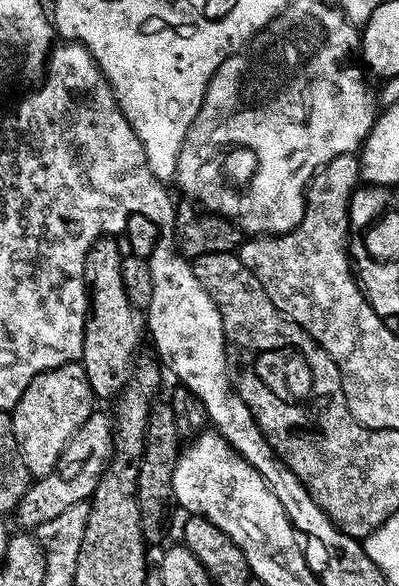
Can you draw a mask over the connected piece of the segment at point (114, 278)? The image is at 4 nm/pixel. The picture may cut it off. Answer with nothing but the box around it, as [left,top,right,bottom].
[82,235,146,399]

